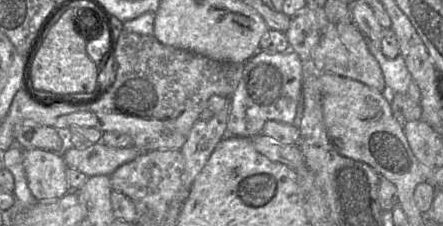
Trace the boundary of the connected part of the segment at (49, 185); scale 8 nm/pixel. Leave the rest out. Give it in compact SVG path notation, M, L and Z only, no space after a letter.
M23 149L23 166L35 201L57 200L70 190L62 154L43 149Z

